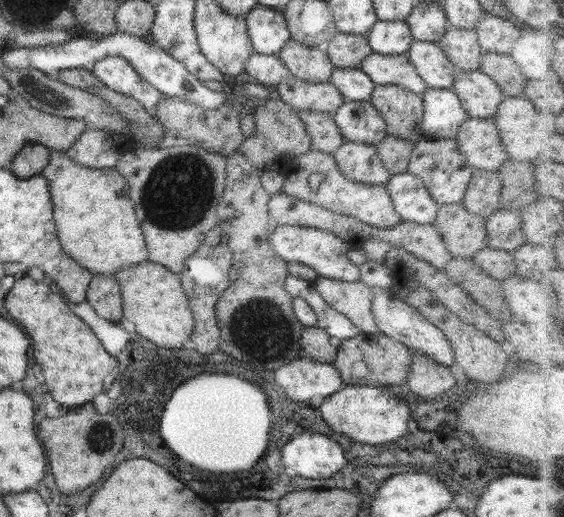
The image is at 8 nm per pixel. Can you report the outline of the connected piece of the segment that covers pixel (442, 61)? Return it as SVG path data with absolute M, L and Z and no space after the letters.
M413 40L404 54L428 88L451 89L457 69L438 43Z

